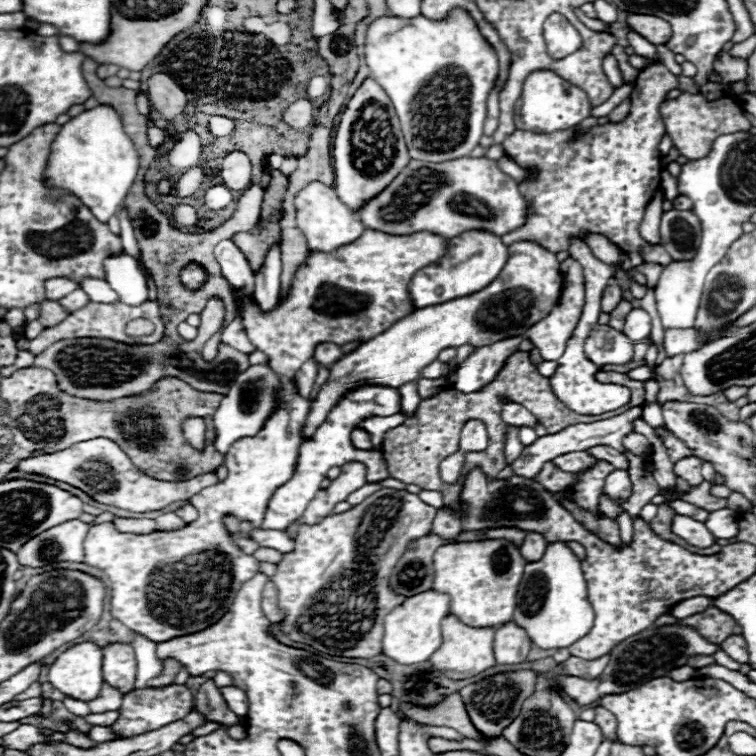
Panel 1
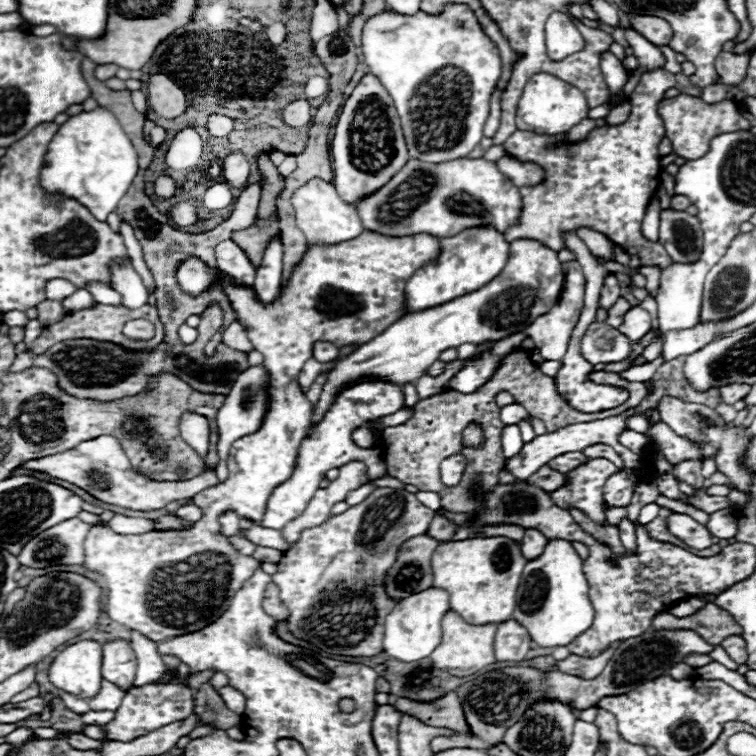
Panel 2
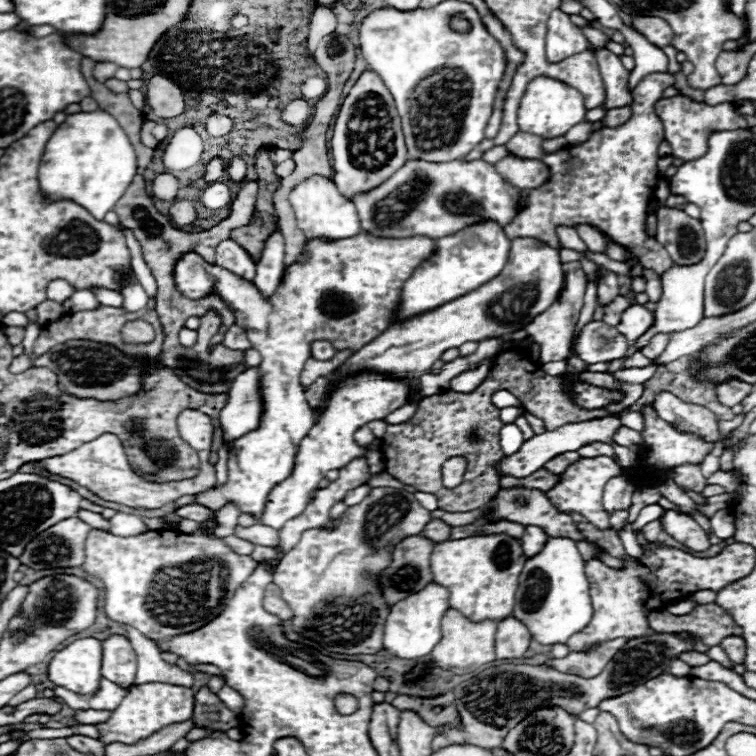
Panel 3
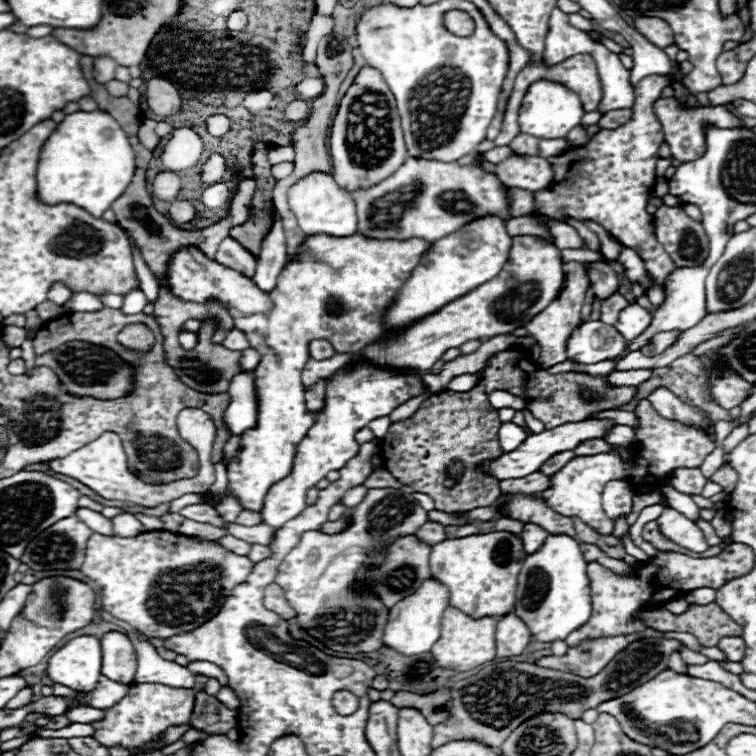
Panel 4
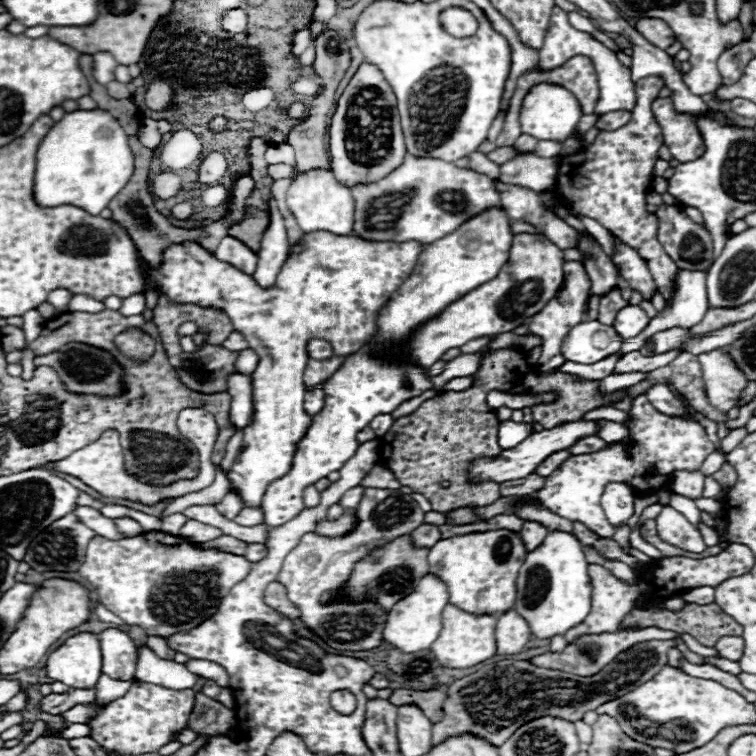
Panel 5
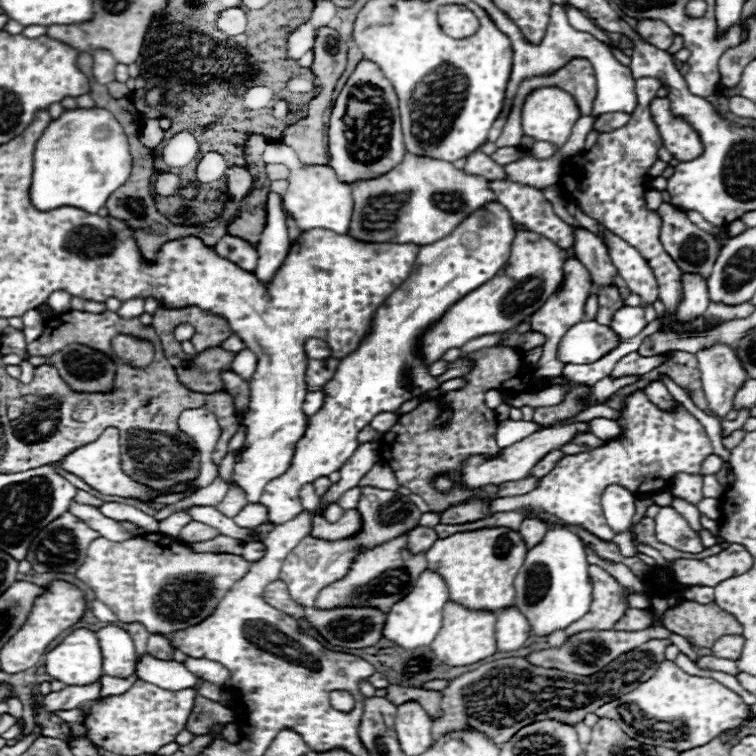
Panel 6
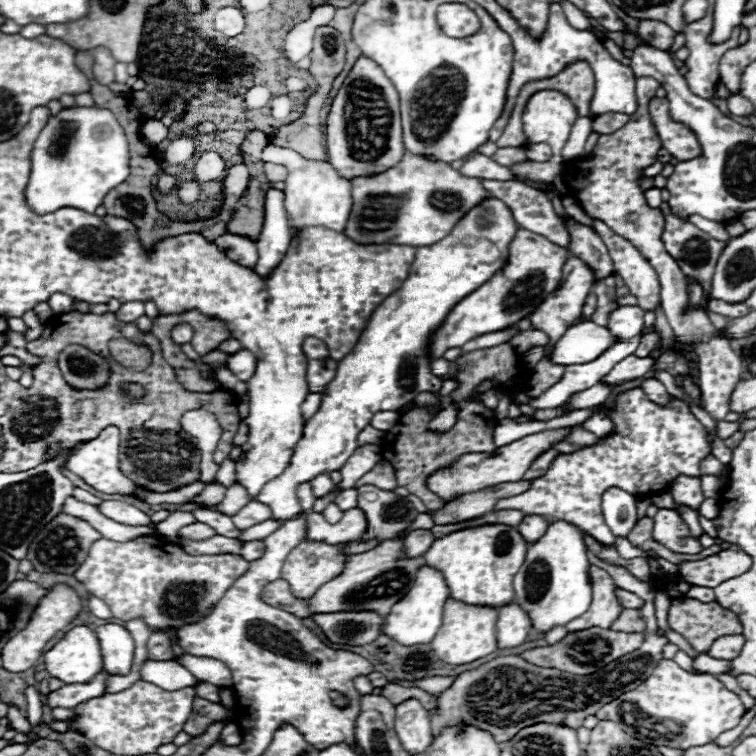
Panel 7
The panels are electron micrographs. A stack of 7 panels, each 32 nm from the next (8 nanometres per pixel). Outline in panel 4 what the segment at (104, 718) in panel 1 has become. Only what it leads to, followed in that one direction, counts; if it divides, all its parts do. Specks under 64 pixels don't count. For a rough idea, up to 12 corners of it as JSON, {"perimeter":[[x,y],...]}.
{"perimeter":[[72,708],[72,722],[92,724],[104,718],[104,712],[94,708]]}

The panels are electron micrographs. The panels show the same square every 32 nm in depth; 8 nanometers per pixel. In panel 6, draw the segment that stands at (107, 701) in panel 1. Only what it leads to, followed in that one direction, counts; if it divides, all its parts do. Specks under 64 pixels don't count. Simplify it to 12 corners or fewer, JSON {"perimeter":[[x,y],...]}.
{"perimeter":[[100,678],[100,700],[124,694],[136,680],[130,678]]}

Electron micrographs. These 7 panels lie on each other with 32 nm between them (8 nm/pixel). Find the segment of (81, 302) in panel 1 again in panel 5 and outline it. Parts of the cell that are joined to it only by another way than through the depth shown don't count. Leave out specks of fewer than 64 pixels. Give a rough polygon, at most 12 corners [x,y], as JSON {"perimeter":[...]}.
{"perimeter":[[72,296],[68,312],[100,312],[104,304],[90,296]]}

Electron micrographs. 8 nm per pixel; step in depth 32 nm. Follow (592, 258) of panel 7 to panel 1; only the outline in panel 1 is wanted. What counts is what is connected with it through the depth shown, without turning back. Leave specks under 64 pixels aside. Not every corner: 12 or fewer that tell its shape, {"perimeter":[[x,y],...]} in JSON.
{"perimeter":[[608,284],[602,296],[602,310],[606,314],[620,304],[620,286]]}

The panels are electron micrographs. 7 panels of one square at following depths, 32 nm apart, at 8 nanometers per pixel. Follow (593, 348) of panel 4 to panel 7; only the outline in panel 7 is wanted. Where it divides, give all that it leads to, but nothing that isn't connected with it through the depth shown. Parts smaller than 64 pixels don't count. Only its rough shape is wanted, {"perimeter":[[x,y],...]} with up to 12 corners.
{"perimeter":[[580,322],[558,340],[552,360],[592,362],[618,340]]}

